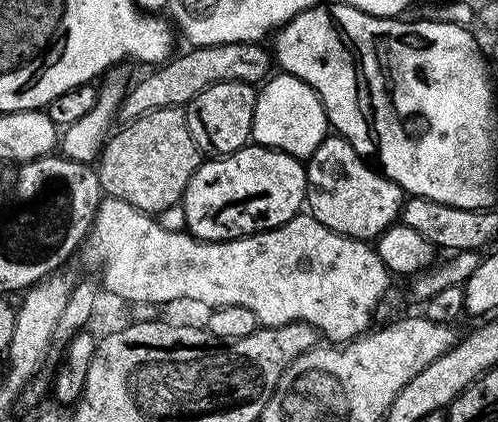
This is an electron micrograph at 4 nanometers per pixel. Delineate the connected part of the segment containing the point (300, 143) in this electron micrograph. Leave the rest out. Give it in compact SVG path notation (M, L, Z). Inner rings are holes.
M275 73L258 88L253 113L252 140L260 147L271 147L303 161L329 134L327 114L319 94L305 81L286 73Z

